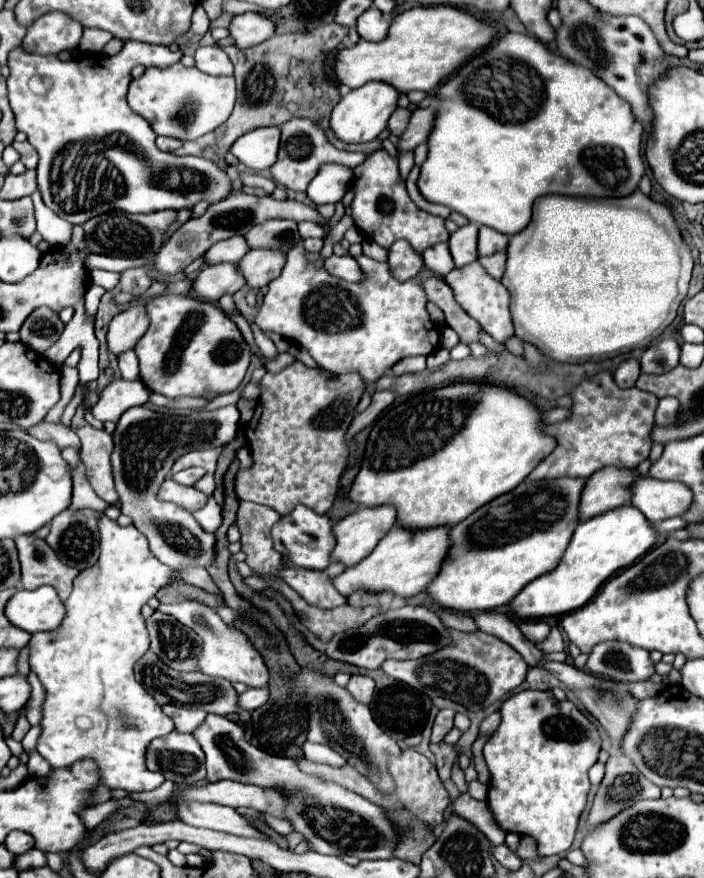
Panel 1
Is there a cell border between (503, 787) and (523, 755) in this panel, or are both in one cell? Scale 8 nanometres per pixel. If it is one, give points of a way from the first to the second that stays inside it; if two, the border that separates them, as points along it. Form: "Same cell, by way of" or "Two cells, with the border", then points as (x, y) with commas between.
Same cell, by way of (501, 785), (499, 772)

